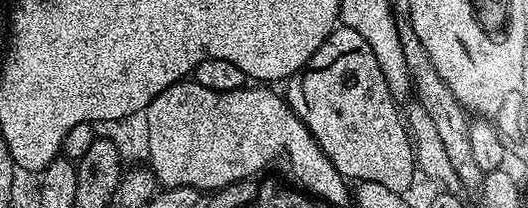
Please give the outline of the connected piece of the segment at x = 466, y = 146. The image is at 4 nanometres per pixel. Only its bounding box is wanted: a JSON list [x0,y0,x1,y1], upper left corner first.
[399,25,485,192]

